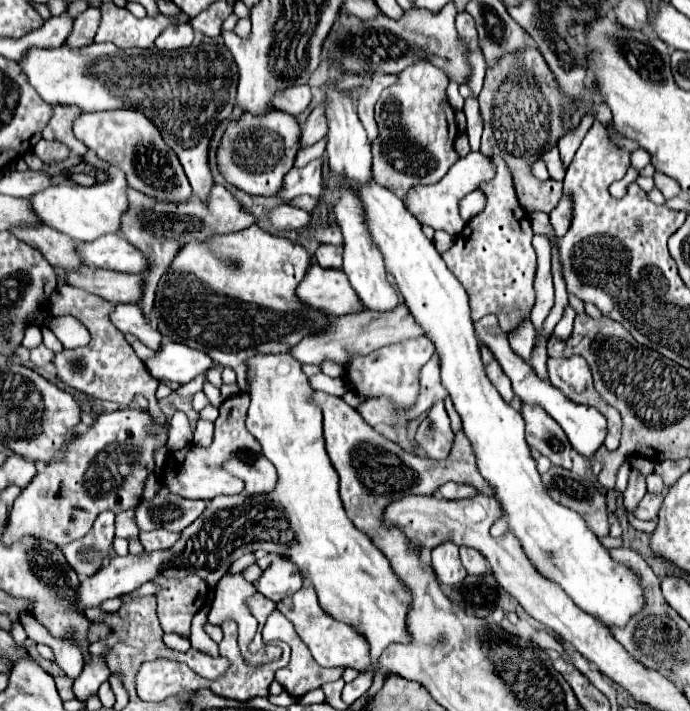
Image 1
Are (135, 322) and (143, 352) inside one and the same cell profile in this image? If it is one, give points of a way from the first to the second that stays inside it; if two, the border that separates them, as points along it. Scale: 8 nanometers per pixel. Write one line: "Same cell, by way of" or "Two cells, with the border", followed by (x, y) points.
Two cells, with the border (125, 334), (136, 336), (142, 344), (156, 352)

